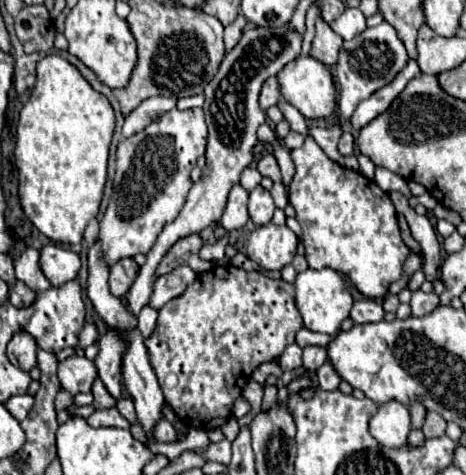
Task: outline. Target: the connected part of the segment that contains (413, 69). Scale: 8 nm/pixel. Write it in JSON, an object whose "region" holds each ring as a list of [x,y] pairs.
{"region":[[[408,61],[408,67],[404,67],[404,71],[400,71],[400,75],[392,81],[392,83],[388,83],[388,87],[382,87],[380,91],[376,91],[376,95],[372,95],[372,97],[368,97],[366,101],[362,101],[358,107],[356,107],[356,111],[354,111],[354,115],[352,115],[352,119],[350,119],[350,123],[352,123],[352,127],[356,129],[356,131],[360,131],[364,125],[368,125],[372,119],[376,119],[380,113],[384,113],[388,107],[390,107],[390,103],[400,95],[400,91],[406,87],[406,83],[412,79],[412,77],[416,77],[416,75],[420,75],[420,67],[418,67],[418,63],[416,61]]]}

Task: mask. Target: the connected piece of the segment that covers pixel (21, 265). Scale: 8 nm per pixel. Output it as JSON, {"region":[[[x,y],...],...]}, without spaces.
{"region":[[[26,247],[26,249],[16,257],[16,261],[14,261],[16,279],[24,281],[34,293],[40,293],[40,291],[50,289],[48,279],[46,279],[44,273],[40,271],[38,257],[40,257],[40,251],[38,251],[38,249]]]}

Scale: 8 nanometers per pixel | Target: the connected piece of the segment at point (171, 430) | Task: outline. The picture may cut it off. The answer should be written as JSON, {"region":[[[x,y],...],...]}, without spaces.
{"region":[[[160,419],[160,423],[154,425],[154,439],[158,439],[158,441],[176,441],[178,431],[172,423],[168,423],[166,419]]]}

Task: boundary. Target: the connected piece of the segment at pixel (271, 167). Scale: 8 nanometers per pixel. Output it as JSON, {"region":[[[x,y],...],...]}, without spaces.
{"region":[[[264,153],[262,159],[258,161],[258,171],[262,177],[270,177],[272,181],[282,181],[282,173],[280,173],[280,167],[274,159],[272,153]]]}

